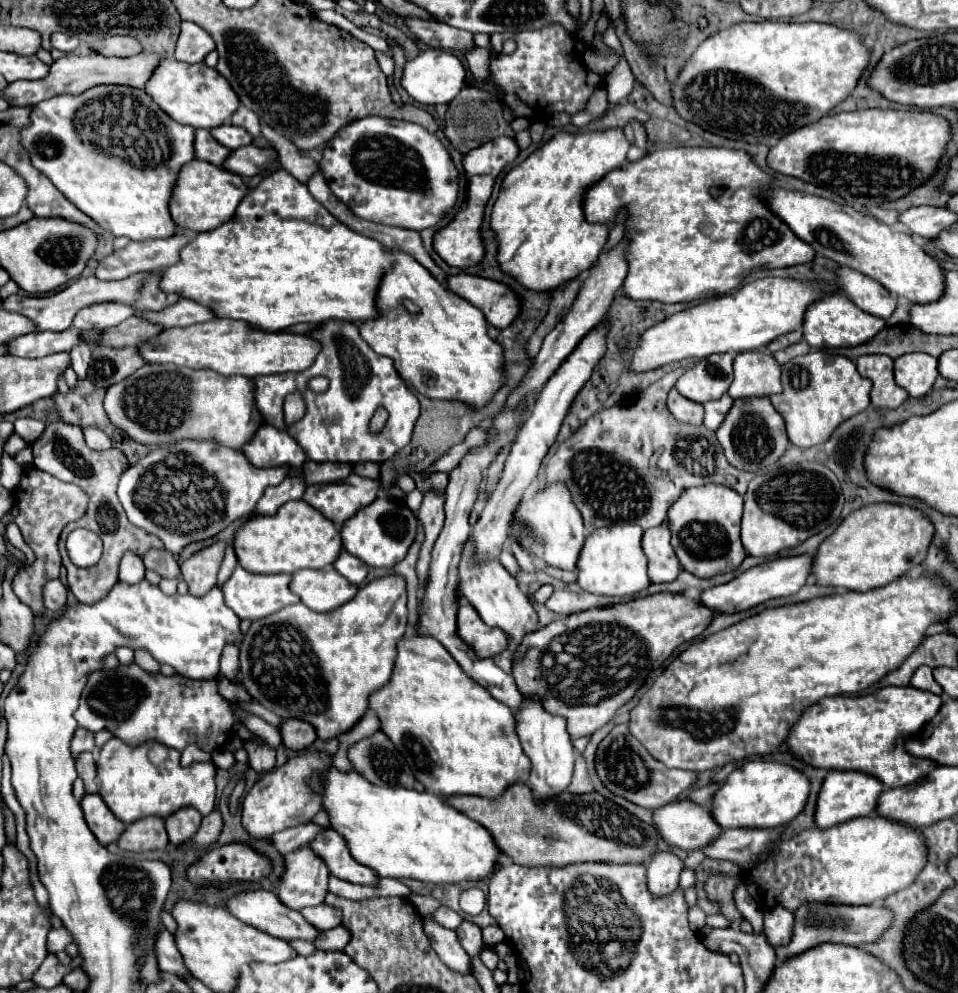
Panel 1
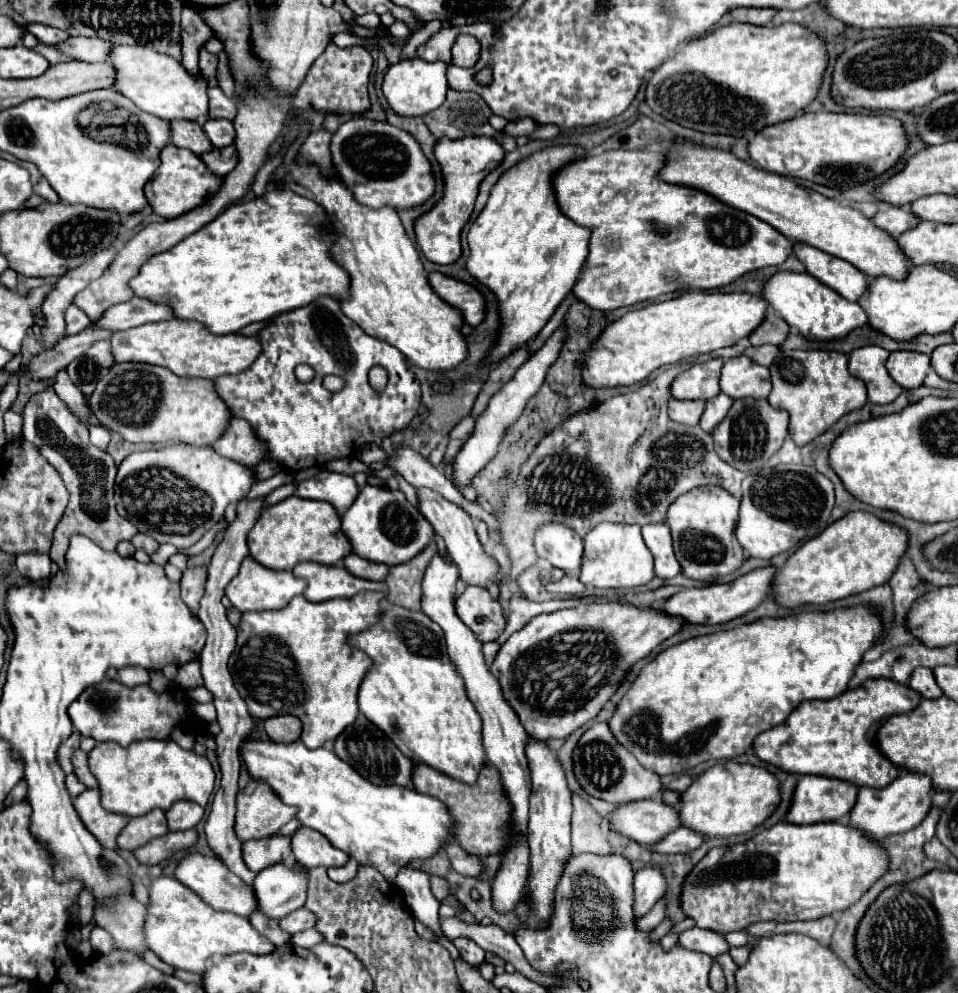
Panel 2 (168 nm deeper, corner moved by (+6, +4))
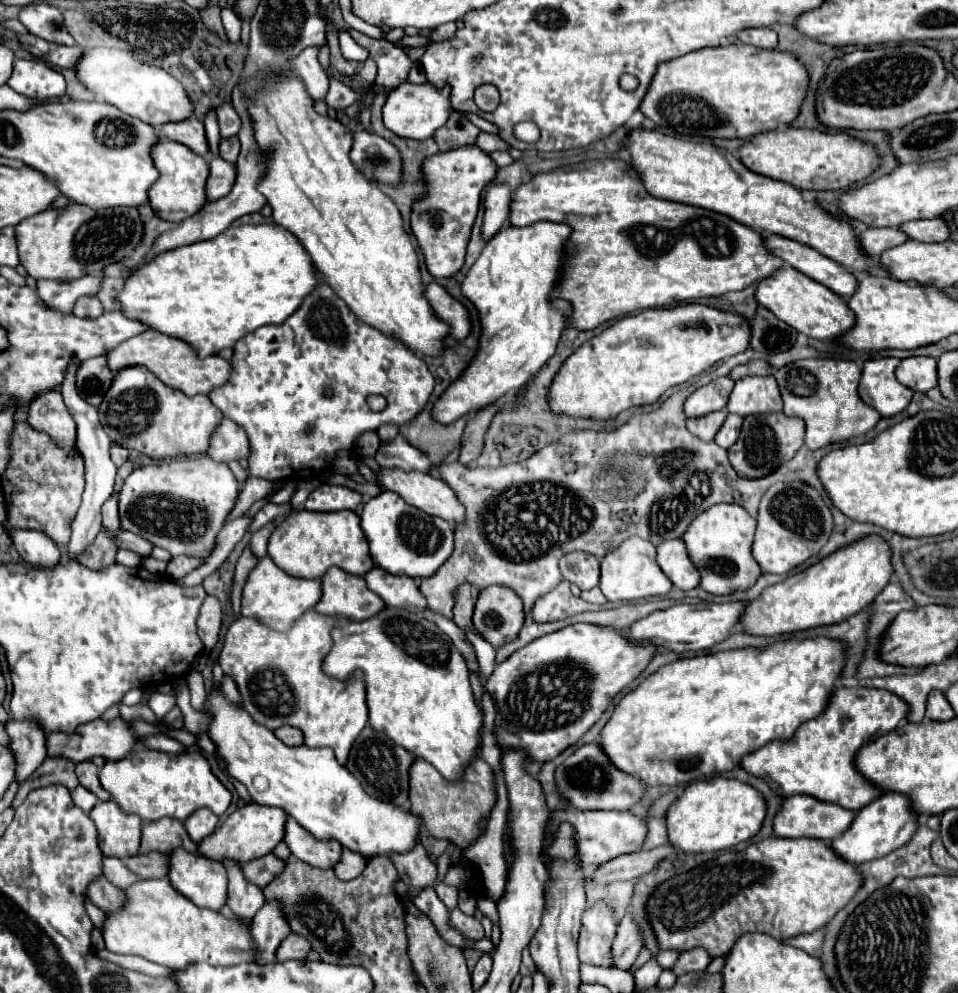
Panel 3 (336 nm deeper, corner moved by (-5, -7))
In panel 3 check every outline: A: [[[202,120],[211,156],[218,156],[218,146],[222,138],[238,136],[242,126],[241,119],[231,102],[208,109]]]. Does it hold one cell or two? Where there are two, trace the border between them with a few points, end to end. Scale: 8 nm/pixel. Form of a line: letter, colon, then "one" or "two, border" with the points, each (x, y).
A: two, border (216, 108), (215, 114), (221, 138)

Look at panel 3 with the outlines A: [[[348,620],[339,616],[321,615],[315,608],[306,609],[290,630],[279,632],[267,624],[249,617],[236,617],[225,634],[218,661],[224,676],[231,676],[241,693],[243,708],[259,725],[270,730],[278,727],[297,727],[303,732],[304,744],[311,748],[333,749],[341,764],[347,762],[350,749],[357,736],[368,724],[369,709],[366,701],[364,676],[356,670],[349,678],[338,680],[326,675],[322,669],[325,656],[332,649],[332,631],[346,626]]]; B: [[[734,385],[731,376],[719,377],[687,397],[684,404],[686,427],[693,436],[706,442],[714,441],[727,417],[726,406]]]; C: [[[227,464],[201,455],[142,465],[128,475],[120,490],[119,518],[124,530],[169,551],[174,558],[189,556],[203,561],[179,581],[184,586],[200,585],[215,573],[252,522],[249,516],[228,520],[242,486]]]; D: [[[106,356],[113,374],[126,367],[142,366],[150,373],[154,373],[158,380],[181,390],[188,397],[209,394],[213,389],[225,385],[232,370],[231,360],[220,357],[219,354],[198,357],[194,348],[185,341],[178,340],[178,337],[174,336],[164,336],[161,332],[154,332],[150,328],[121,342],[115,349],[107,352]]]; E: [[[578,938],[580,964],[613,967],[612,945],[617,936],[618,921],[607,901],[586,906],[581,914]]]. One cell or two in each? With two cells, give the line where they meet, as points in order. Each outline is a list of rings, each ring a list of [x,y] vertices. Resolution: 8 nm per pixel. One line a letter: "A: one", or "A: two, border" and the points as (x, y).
A: one
B: two, border (725, 408), (713, 410), (700, 416), (686, 418)
C: two, border (228, 520), (216, 535), (215, 545), (203, 561)
D: one
E: one

